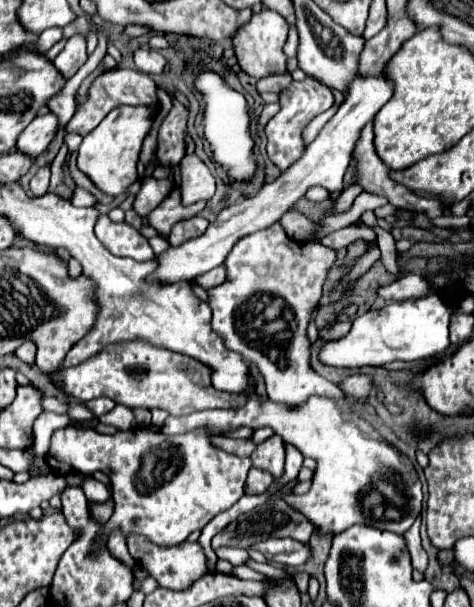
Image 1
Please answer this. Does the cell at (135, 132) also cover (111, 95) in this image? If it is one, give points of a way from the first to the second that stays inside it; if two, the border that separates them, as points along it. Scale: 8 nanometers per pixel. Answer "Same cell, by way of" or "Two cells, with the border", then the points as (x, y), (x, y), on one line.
Two cells, with the border (83, 136), (91, 133), (108, 115), (108, 112), (117, 107), (125, 105), (145, 106), (157, 111)

